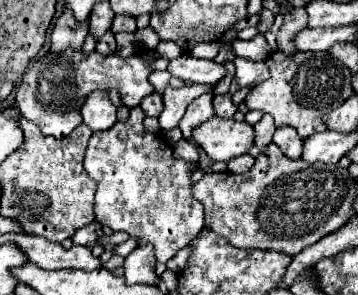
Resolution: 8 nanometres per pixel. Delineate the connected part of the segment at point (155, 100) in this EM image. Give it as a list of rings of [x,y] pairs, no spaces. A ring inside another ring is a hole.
[[[157,92],[149,94],[147,98],[143,98],[141,108],[143,108],[145,116],[159,116],[159,112],[163,110],[163,96]]]

